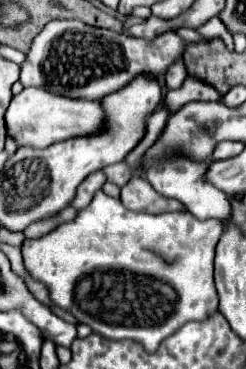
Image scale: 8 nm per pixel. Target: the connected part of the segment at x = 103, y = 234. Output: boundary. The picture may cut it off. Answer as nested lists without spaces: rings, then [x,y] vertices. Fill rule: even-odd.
[[[100,190],[90,206],[78,212],[74,222],[60,224],[42,238],[26,240],[22,246],[22,256],[26,270],[48,286],[50,300],[74,314],[78,322],[88,324],[96,334],[108,340],[134,340],[140,342],[148,352],[156,352],[158,344],[186,322],[204,320],[218,310],[218,294],[212,274],[214,248],[220,240],[220,234],[222,224],[218,220],[200,222],[194,216],[188,216],[188,212],[132,212],[126,210],[118,198],[112,198]],[[138,244],[182,244],[182,250],[180,256],[176,256],[172,262],[166,262],[160,254],[140,248]]]

